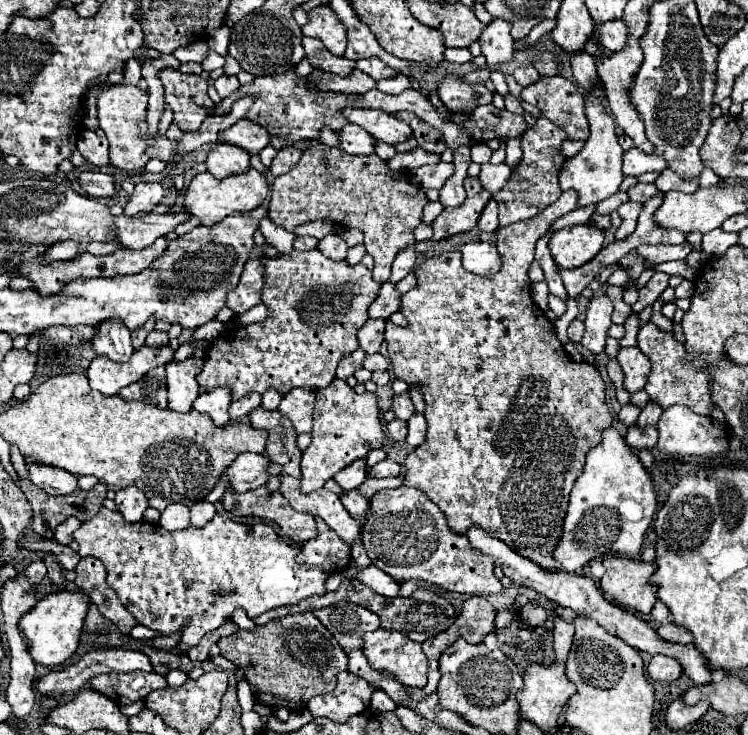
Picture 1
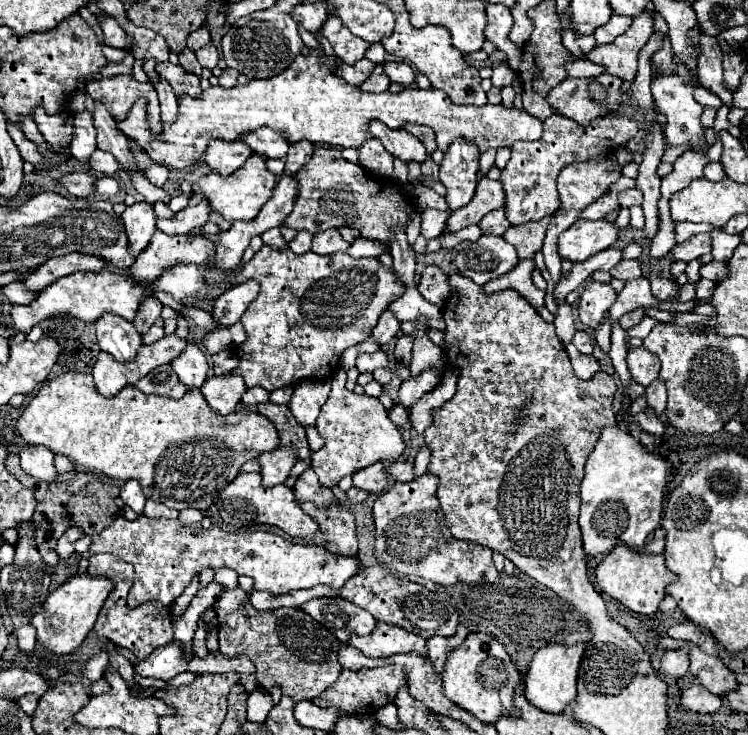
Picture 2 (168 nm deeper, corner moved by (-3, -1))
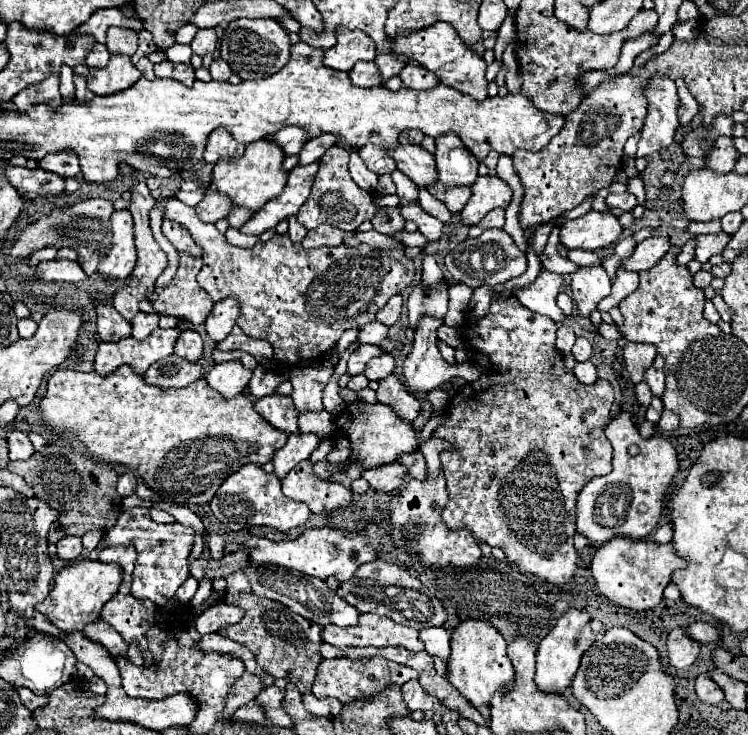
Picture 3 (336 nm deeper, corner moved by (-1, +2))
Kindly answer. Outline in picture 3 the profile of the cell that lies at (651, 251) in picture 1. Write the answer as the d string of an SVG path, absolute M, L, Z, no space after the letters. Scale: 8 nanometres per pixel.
M717 233L717 235L697 235L695 237L695 259L699 263L709 261L711 255L721 253L723 247L727 245L731 237L727 233Z

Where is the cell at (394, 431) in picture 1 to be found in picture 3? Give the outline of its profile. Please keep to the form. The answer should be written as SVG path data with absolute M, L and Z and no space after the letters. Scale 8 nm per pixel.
M389 375L381 381L377 389L377 401L387 403L397 417L413 421L420 414L423 402L411 394L395 375Z

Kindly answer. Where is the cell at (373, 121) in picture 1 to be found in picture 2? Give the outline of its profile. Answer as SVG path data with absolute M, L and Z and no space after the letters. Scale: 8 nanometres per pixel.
M371 122L371 134L383 142L385 150L391 156L403 162L423 164L427 158L425 146L405 130L387 130L387 126L383 126L381 122Z

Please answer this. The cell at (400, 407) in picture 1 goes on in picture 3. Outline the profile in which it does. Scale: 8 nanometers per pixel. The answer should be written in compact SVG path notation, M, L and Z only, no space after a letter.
M425 317L421 319L417 331L415 331L415 341L413 341L413 349L411 353L407 355L405 363L403 363L403 375L405 375L405 387L413 393L413 395L419 395L419 393L427 393L439 385L443 385L445 381L453 379L453 377L463 377L465 381L475 381L479 375L479 371L471 365L471 363L463 363L463 365L449 365L439 349L437 349L437 327L441 325L439 319L433 319L433 317Z

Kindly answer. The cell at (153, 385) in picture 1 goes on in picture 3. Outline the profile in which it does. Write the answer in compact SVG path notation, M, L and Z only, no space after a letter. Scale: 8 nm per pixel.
M169 355L157 363L153 363L143 379L149 385L155 385L159 389L169 389L169 387L185 387L191 385L193 381L197 381L203 375L201 365L197 363L189 363L177 355Z

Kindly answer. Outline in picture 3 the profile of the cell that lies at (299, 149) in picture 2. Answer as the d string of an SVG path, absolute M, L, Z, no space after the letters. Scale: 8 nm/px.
M329 133L305 141L305 147L303 147L301 153L299 153L299 163L301 163L301 165L309 165L309 163L319 161L319 159L323 157L323 153L325 153L331 145L335 145L335 143L339 143L339 139L337 139L335 135L329 135Z

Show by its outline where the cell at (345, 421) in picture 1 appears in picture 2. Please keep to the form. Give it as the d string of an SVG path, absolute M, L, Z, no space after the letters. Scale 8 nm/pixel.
M343 368L335 374L329 400L321 408L315 424L319 434L325 438L325 446L319 452L313 452L311 468L325 488L337 486L343 476L355 474L357 470L367 468L375 462L397 460L405 450L401 428L389 420L387 410L381 406L379 398L367 398L365 394L357 396L349 392L345 388L345 374L347 372Z

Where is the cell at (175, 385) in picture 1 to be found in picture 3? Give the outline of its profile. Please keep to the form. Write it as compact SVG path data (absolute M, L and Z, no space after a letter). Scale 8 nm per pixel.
M185 329L177 343L175 343L175 353L181 357L181 359L189 359L191 363L197 363L203 355L203 339L197 331L193 329Z

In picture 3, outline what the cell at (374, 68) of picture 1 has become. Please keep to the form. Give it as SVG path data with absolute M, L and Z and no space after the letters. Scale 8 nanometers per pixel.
M405 65L401 69L399 77L401 77L403 85L409 89L429 89L439 83L439 79L431 71L423 69L423 67L413 67L413 65Z

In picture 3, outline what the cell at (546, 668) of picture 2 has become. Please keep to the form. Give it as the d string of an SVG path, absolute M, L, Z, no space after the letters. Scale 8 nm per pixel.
M569 609L557 625L539 641L537 647L537 673L535 673L535 685L543 693L559 693L563 695L565 689L571 685L579 661L587 647L595 641L595 633L589 627L589 615L579 609Z

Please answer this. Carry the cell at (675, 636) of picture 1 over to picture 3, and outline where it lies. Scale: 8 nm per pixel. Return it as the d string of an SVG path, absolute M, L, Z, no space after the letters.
M697 621L693 625L689 625L687 629L687 635L699 643L711 643L711 641L717 641L719 639L719 633L713 625L705 623L705 621Z

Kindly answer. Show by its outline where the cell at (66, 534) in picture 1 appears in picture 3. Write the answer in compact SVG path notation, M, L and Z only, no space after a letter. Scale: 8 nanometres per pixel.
M67 535L63 537L61 541L57 541L57 555L59 559L63 561L71 561L71 559L77 559L81 555L81 537L75 537L75 535Z

